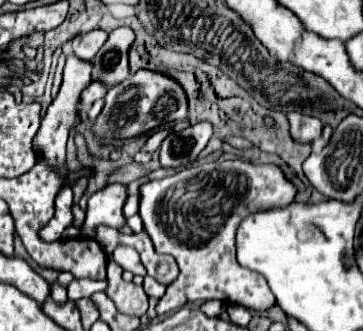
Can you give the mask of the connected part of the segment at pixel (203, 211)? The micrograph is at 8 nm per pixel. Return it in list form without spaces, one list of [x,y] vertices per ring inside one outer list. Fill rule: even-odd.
[[[238,158],[194,164],[164,180],[146,182],[140,194],[138,214],[156,252],[172,254],[180,266],[178,278],[168,284],[166,294],[158,300],[158,314],[168,314],[194,300],[224,300],[256,312],[274,304],[274,294],[266,280],[238,264],[234,236],[246,216],[292,204],[296,186],[284,178],[278,166],[252,164]]]

